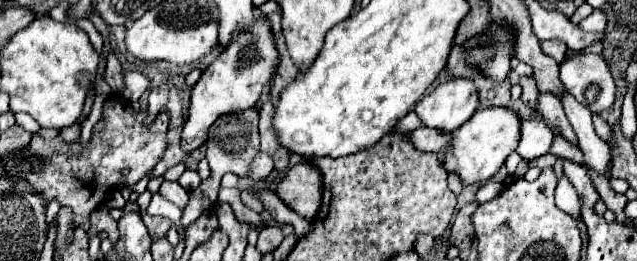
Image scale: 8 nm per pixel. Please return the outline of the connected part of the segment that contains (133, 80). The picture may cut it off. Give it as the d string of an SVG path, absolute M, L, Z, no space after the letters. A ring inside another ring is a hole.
M123 69L123 81L125 81L125 97L129 103L137 103L143 91L149 87L149 79L139 71Z

